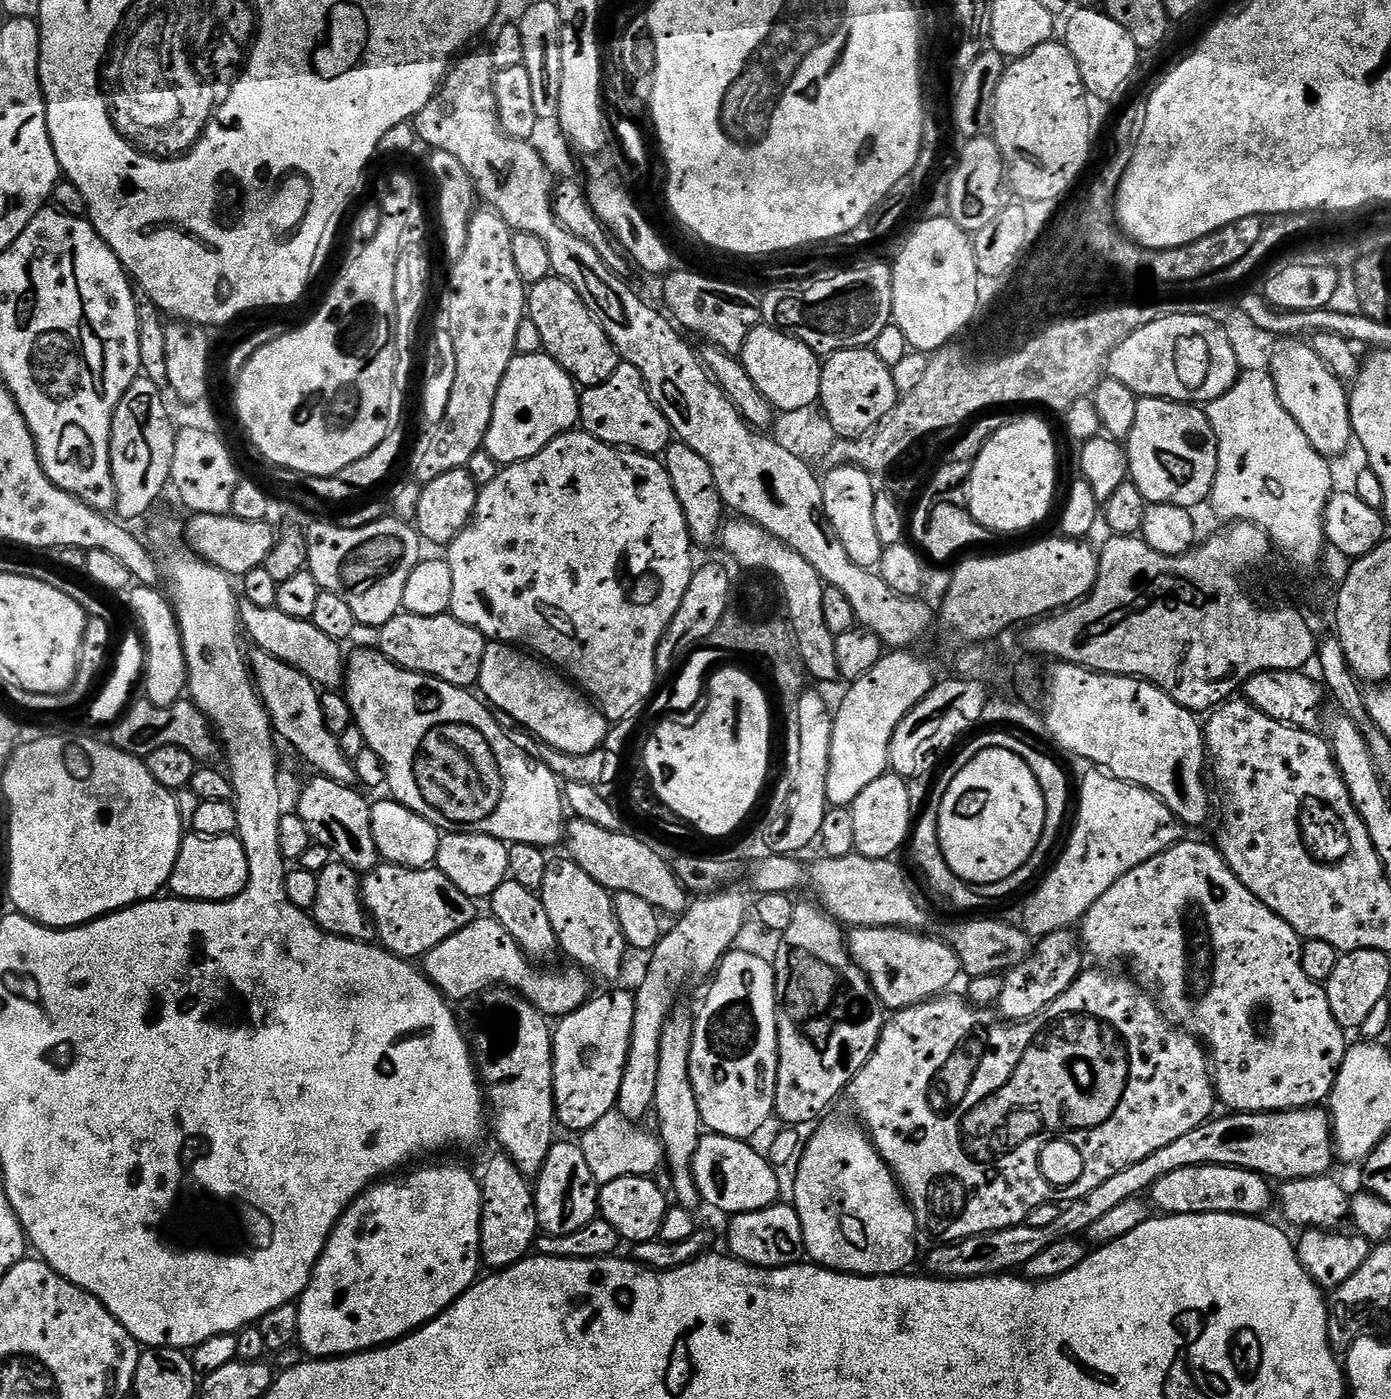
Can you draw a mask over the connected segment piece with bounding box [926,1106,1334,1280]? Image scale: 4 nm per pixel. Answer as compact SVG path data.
M1323 1107L1292 1108L1289 1112L1232 1112L1224 1115L1228 1116L1217 1115L1198 1126L1198 1130L1182 1134L1182 1138L1170 1142L1170 1146L1154 1150L1154 1154L1142 1158L1142 1162L1126 1166L1126 1170L1106 1178L1102 1186L1094 1186L1090 1194L1067 1201L1061 1207L1057 1220L1050 1222L1050 1226L1030 1226L1025 1222L1006 1230L971 1236L953 1244L941 1243L928 1256L927 1275L938 1276L941 1280L973 1280L1023 1269L1024 1264L1042 1254L1046 1246L1054 1246L1054 1242L1069 1238L1083 1237L1090 1226L1114 1210L1114 1206L1143 1197L1156 1185L1158 1178L1173 1170L1186 1170L1186 1166L1225 1164L1231 1168L1259 1172L1265 1178L1283 1182L1323 1176L1334 1161L1332 1122Z

